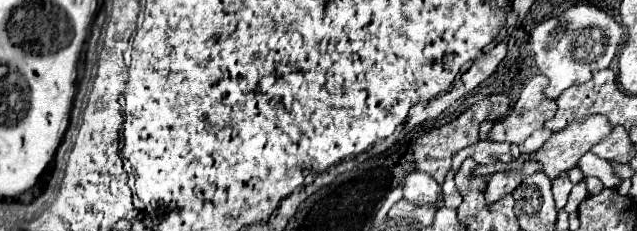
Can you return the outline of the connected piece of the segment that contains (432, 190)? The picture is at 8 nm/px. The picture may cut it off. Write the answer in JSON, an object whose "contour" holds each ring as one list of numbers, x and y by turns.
{"contour":[[415,171,405,177,405,189,403,189,403,199,409,203,421,207,421,205,435,205,437,209,443,207,443,201,439,199,441,187,433,181,431,175]]}

